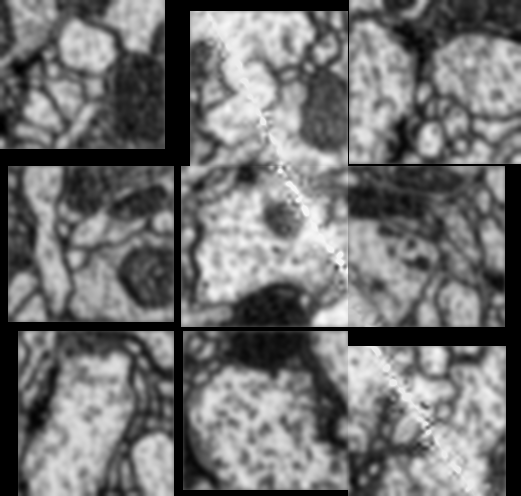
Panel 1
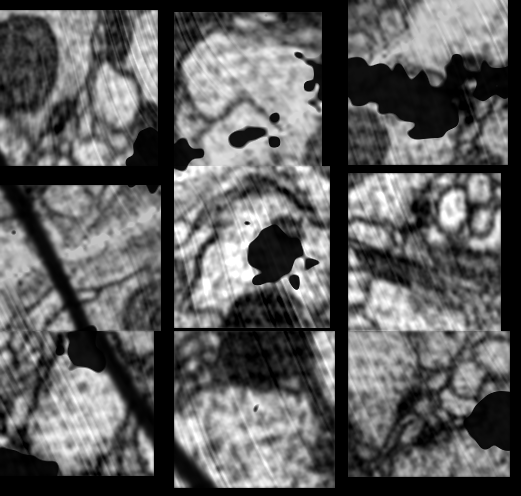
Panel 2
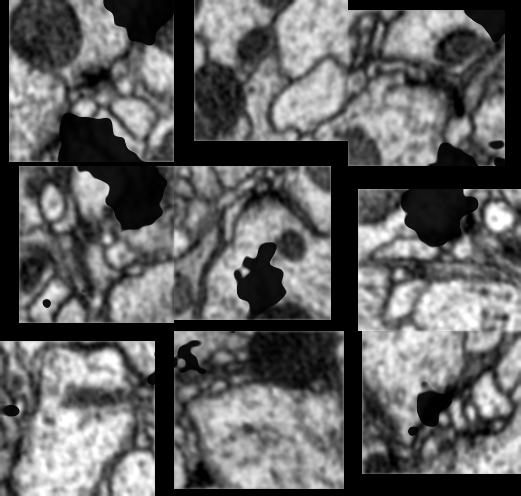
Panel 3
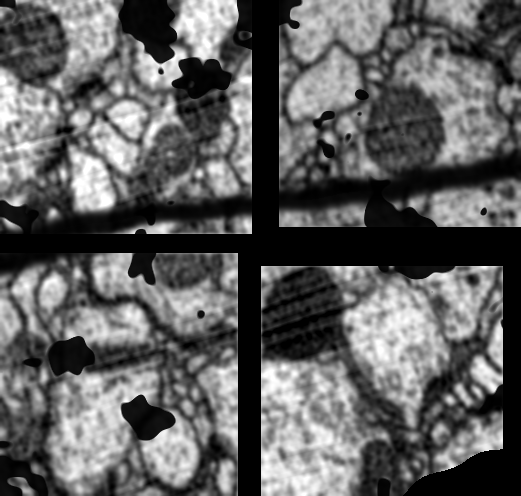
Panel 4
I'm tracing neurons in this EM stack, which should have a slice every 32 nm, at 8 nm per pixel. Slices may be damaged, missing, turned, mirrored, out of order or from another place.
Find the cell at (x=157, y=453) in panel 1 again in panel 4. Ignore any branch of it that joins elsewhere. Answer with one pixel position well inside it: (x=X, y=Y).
(x=167, y=442)

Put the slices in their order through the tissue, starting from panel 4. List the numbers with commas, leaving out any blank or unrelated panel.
4, 3, 2, 1

